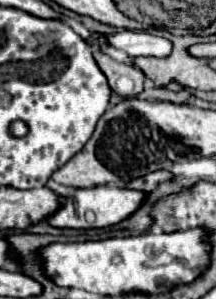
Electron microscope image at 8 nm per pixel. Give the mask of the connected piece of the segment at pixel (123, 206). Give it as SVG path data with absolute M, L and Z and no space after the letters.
M115 185L79 189L75 197L65 197L61 209L49 217L49 223L53 227L63 227L63 229L103 229L129 219L143 205L145 197L147 195L141 191L119 189Z

